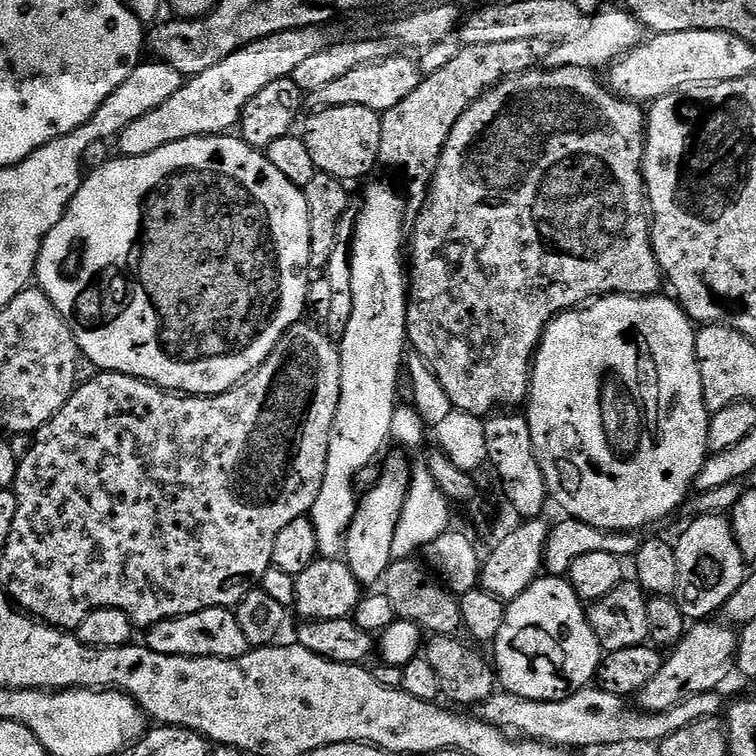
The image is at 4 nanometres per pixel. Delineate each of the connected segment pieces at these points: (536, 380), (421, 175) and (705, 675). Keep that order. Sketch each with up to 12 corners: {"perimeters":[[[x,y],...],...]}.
{"perimeters":[[[694,321],[549,322],[526,415],[553,501],[639,533],[710,455]],[[547,40],[464,46],[381,115],[379,163],[424,207],[458,118]],[[696,622],[638,693],[649,712],[717,691],[738,632]]]}

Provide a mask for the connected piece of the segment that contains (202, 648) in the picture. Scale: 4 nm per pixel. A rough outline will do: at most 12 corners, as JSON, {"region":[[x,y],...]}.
{"region":[[207,608],[147,629],[167,656],[237,660],[250,651],[235,611]]}

